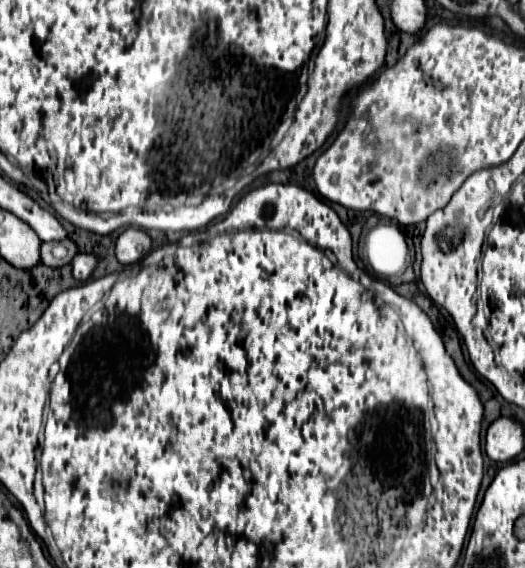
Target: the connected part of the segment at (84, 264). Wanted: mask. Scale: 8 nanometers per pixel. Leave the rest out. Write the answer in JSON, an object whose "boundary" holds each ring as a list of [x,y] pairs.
{"boundary":[[[77,254],[73,258],[73,262],[71,262],[71,274],[73,274],[73,278],[85,282],[91,276],[95,264],[97,264],[95,256],[91,256],[91,254]]]}

